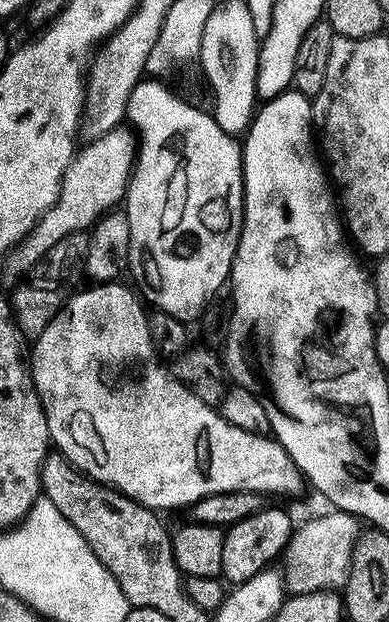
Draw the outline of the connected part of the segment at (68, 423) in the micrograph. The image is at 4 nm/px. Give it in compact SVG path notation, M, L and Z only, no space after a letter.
M125 282L104 283L91 286L91 291L82 289L75 294L68 304L68 310L61 317L55 319L53 327L41 336L43 343L42 356L36 359L36 382L38 392L42 394L42 404L48 417L48 429L50 430L51 444L60 454L88 479L102 483L106 487L112 487L122 495L126 495L133 502L147 507L148 510L157 513L164 511L185 512L195 507L200 501L204 501L213 495L227 495L228 493L240 493L241 491L252 491L255 495L269 497L269 495L298 495L304 488L304 480L300 469L288 457L288 453L273 438L264 435L253 435L230 424L225 417L215 408L208 406L191 389L189 383L178 379L158 360L158 347L156 342L156 331L152 326L152 315L146 312L142 299L130 287L125 287Z

